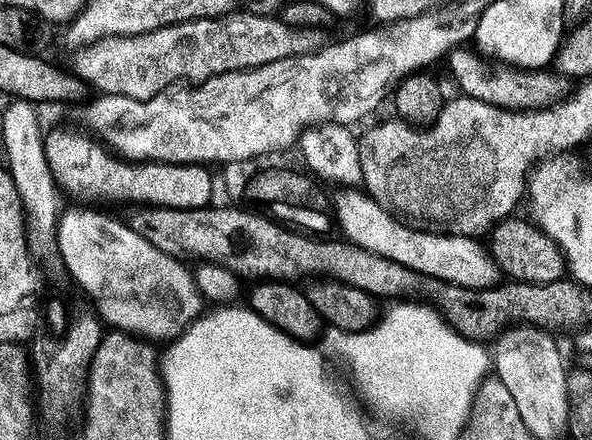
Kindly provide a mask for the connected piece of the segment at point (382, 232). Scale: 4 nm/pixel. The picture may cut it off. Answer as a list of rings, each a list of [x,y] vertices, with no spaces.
[[[344,188],[340,195],[334,198],[334,218],[340,221],[340,230],[345,239],[353,246],[374,252],[378,256],[384,256],[386,260],[394,260],[406,268],[410,268],[419,274],[425,274],[428,278],[437,278],[450,284],[458,284],[475,290],[487,290],[495,287],[501,281],[502,273],[489,251],[479,246],[475,237],[467,238],[461,234],[436,234],[433,230],[417,230],[407,222],[395,218],[390,211],[383,210],[379,204],[367,192],[360,188]]]

